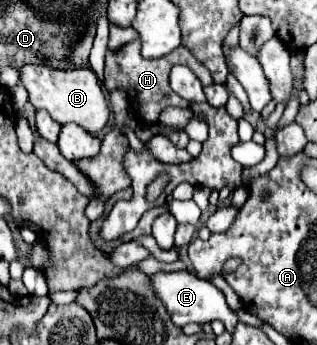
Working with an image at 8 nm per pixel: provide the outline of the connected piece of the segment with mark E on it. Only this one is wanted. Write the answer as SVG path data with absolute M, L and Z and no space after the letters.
M176 270L176 272L156 272L152 276L148 276L152 292L156 294L156 298L162 300L162 304L166 306L172 322L176 326L186 326L190 322L196 324L204 324L204 322L212 322L212 320L220 320L226 323L238 323L236 321L236 313L226 303L224 294L208 280L198 278L196 274L188 272L188 270Z

